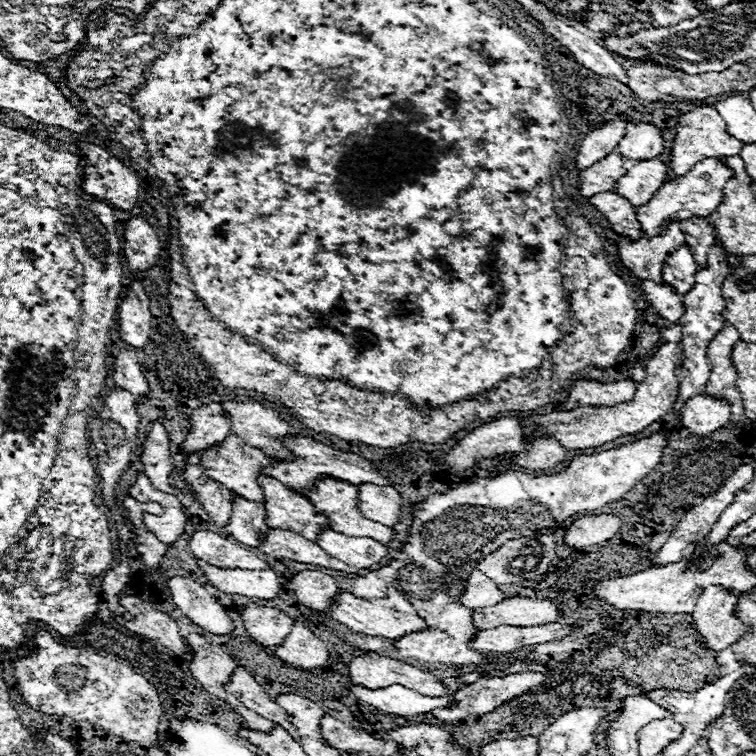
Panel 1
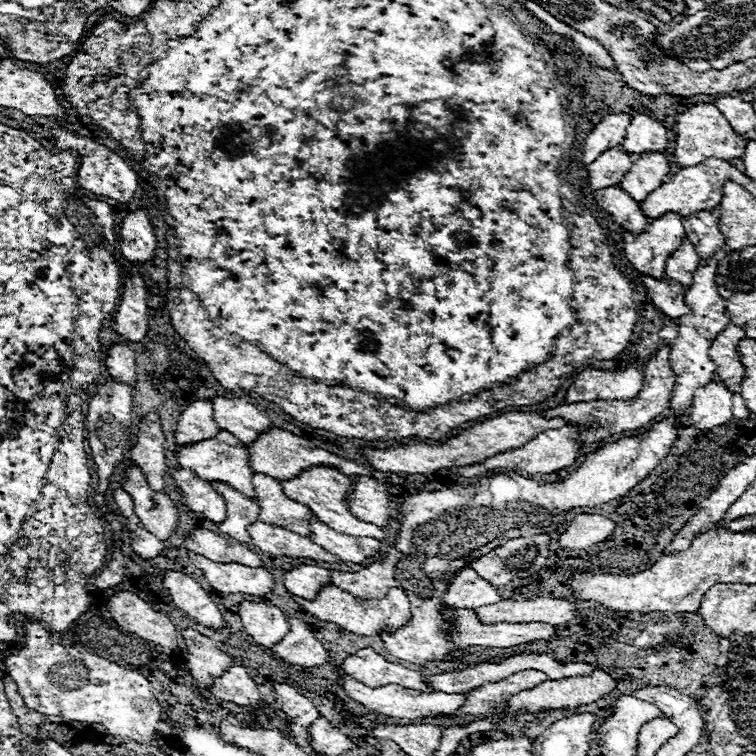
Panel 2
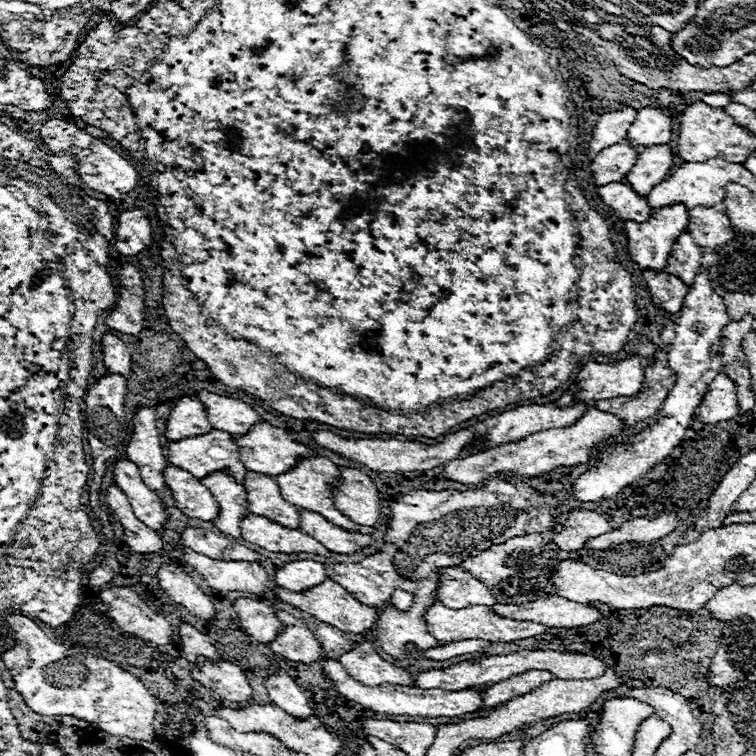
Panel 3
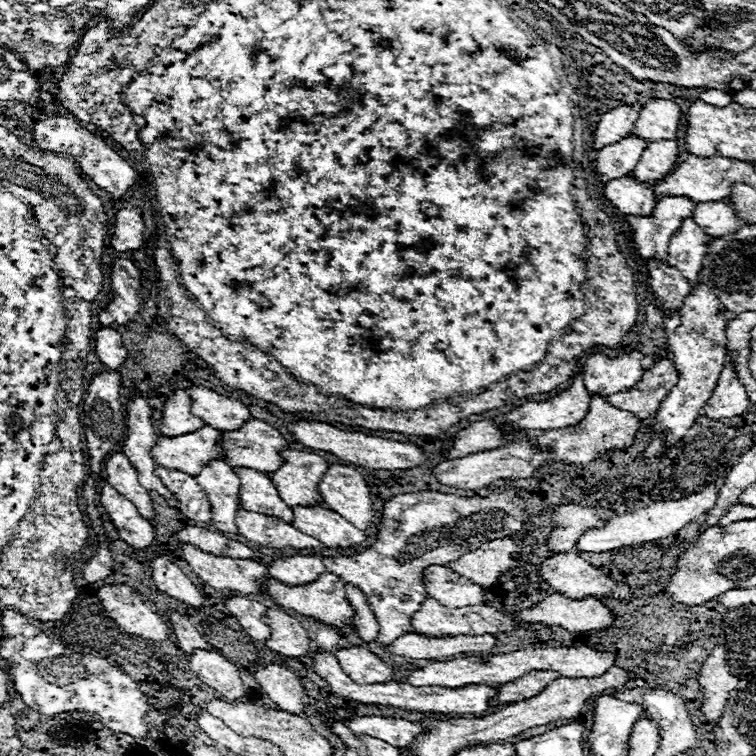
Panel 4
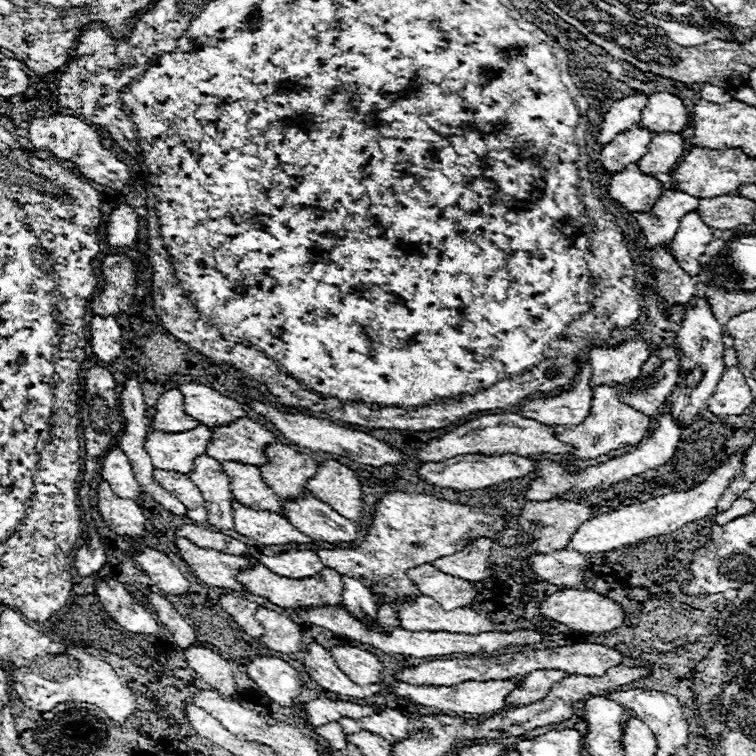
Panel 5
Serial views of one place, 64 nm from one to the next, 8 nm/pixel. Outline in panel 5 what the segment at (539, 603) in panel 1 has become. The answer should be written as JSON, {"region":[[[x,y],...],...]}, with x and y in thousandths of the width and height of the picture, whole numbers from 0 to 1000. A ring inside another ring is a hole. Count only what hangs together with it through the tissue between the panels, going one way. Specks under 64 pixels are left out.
{"region":[[[741,780],[730,788],[725,788],[725,794],[717,799],[714,810],[722,817],[730,817],[735,823],[749,825],[757,836],[767,839],[767,836],[804,836],[817,831],[825,823],[825,807],[817,796],[786,783],[786,780]]]}

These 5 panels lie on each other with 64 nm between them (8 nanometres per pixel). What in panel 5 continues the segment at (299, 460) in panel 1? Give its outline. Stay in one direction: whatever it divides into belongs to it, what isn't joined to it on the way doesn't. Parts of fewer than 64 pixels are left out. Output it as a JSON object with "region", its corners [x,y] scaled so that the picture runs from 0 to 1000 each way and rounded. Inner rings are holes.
{"region":[[[315,553],[296,563],[280,563],[278,571],[280,579],[275,582],[272,601],[288,611],[312,608],[344,616],[352,611],[349,590],[365,585],[360,571],[328,553]]]}

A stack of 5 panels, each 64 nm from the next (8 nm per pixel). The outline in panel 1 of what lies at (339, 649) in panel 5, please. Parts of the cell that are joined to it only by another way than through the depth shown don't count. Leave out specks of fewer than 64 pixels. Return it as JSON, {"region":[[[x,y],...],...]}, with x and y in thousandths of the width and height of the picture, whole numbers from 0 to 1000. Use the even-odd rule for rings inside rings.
{"region":[[[484,862],[479,868],[471,868],[460,878],[460,889],[463,889],[466,902],[484,907],[484,910],[492,910],[492,913],[529,905],[529,907],[550,913],[561,921],[595,918],[590,910],[585,910],[582,899],[574,892],[558,889],[558,886],[553,886],[537,876],[521,873],[521,870],[500,868],[495,862]]]}

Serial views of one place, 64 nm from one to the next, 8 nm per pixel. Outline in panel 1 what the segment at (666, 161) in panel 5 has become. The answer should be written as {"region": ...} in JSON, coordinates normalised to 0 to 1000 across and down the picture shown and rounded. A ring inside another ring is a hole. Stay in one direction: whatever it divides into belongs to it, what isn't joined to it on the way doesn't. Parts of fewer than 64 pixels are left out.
{"region":[[[873,209],[847,212],[815,241],[812,251],[831,262],[839,272],[849,272],[881,241],[881,233],[884,222]]]}

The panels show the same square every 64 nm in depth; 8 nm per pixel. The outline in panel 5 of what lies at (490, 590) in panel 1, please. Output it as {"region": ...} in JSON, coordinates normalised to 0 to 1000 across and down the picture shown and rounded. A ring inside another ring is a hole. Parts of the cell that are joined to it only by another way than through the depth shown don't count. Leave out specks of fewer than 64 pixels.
{"region":[[[556,746],[550,751],[542,751],[540,765],[550,772],[556,786],[574,791],[590,807],[619,802],[630,786],[622,770],[587,759],[571,746]]]}

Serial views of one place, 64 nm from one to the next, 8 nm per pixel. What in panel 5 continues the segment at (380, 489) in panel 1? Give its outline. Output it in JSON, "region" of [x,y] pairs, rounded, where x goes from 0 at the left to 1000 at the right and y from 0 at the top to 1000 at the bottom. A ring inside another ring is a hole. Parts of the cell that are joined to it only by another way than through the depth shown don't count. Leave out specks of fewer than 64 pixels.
{"region":[[[444,608],[423,611],[418,627],[405,638],[405,646],[421,661],[444,672],[444,677],[450,677],[452,683],[460,683],[460,688],[479,685],[481,664],[476,635],[460,616]]]}

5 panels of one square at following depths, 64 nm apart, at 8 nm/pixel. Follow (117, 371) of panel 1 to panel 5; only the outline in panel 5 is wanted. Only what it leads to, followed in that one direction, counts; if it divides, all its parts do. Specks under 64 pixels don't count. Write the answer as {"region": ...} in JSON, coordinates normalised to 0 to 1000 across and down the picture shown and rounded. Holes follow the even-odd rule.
{"region":[[[130,415],[119,423],[119,458],[135,479],[148,479],[161,468],[161,437],[151,418],[135,421]]]}

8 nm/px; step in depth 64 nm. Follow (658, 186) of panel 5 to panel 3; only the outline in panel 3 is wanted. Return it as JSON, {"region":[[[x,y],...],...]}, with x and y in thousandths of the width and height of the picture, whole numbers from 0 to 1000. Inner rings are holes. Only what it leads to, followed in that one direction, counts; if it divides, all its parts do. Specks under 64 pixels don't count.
{"region":[[[810,241],[791,249],[794,262],[804,270],[820,288],[825,291],[857,291],[862,286],[862,275],[854,267],[854,259],[847,259],[831,241]]]}

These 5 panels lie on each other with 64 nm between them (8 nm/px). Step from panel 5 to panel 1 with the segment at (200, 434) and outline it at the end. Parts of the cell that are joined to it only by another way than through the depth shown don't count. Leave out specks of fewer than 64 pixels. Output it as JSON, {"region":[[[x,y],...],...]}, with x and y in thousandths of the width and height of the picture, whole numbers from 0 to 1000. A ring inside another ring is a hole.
{"region":[[[304,574],[296,585],[288,585],[288,587],[283,587],[283,590],[278,590],[275,595],[249,601],[249,603],[246,603],[246,614],[249,614],[249,616],[251,616],[251,614],[265,616],[267,624],[270,624],[278,635],[286,635],[286,638],[296,640],[299,646],[310,648],[315,656],[323,656],[325,661],[349,664],[349,659],[347,659],[347,646],[339,640],[339,632],[347,627],[344,619],[347,619],[349,614],[357,614],[357,606],[354,606],[347,595],[323,587],[312,574]]]}

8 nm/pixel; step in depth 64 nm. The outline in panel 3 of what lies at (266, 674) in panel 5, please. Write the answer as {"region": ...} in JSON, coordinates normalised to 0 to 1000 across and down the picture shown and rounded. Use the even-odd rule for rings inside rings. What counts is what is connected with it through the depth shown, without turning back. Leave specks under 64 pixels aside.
{"region":[[[354,892],[349,897],[349,907],[354,913],[354,921],[368,937],[376,937],[376,942],[394,947],[394,950],[410,950],[413,939],[407,934],[405,921],[399,918],[397,907],[389,902],[381,892]]]}

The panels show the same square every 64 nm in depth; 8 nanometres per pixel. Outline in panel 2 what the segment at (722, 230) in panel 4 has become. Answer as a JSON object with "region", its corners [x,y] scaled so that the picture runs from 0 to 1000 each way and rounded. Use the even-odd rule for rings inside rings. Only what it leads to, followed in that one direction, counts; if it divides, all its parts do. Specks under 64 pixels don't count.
{"region":[[[931,278],[931,280],[921,280],[929,291],[939,294],[939,302],[931,307],[931,310],[921,310],[921,307],[910,307],[910,317],[921,325],[921,333],[926,336],[929,344],[939,341],[942,336],[947,336],[952,331],[952,325],[960,323],[960,312],[952,307],[950,302],[950,288],[942,286],[942,280]],[[937,283],[937,286],[934,286]]]}

